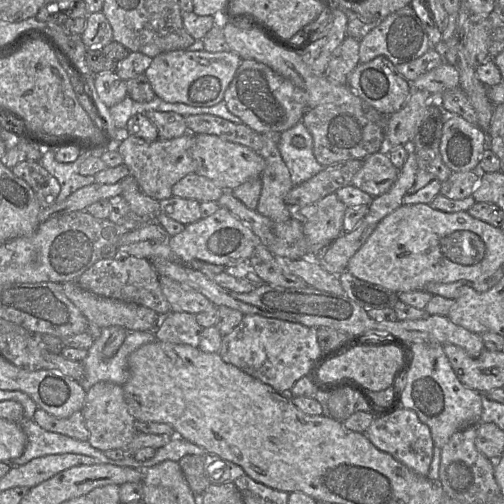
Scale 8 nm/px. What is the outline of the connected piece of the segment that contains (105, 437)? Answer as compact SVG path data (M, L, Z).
M108 381L95 383L86 393L81 412L89 431L88 442L92 447L103 452L122 449L127 453L128 444L137 432L134 426L136 419L128 410L121 385Z

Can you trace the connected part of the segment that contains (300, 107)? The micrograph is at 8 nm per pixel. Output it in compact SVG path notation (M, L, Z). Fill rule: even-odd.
M242 59L223 97L228 110L262 134L283 132L302 121L307 111L306 93L267 65L253 59Z

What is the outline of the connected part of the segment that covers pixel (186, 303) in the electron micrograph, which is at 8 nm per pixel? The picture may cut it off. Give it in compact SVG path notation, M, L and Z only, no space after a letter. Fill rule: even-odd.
M159 276L160 287L173 312L198 314L215 305L203 294L182 286L179 282Z

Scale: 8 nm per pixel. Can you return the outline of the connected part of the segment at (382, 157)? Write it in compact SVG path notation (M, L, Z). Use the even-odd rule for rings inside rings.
M384 149L363 159L362 167L353 177L351 184L376 197L390 189L398 174L399 169L392 164Z

